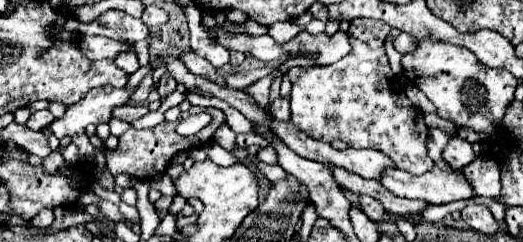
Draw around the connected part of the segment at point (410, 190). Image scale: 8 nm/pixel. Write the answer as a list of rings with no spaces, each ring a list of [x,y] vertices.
[[[436,165],[416,177],[402,169],[384,169],[384,177],[380,177],[380,185],[398,197],[422,199],[430,205],[442,205],[458,199],[468,199],[474,195],[472,187],[466,179],[456,171],[440,171]]]

